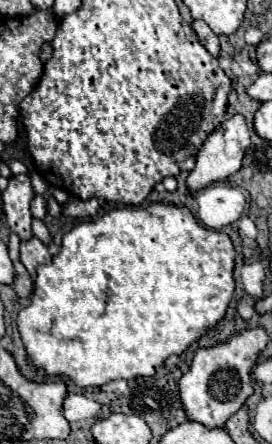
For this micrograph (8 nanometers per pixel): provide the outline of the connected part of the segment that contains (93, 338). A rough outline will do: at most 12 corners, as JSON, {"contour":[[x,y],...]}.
{"contour":[[186,207],[80,223],[18,313],[38,375],[152,377],[234,247]]}

